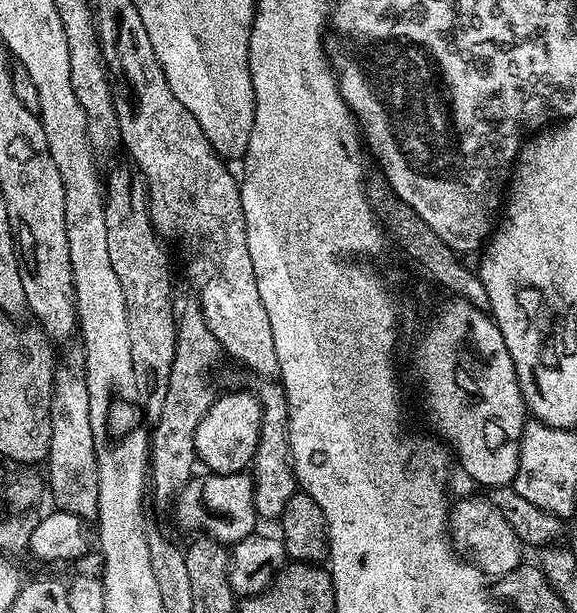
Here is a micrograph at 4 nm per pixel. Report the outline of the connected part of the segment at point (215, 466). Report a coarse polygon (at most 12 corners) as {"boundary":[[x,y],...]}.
{"boundary":[[249,399],[211,403],[194,455],[218,480],[249,473],[262,415]]}

